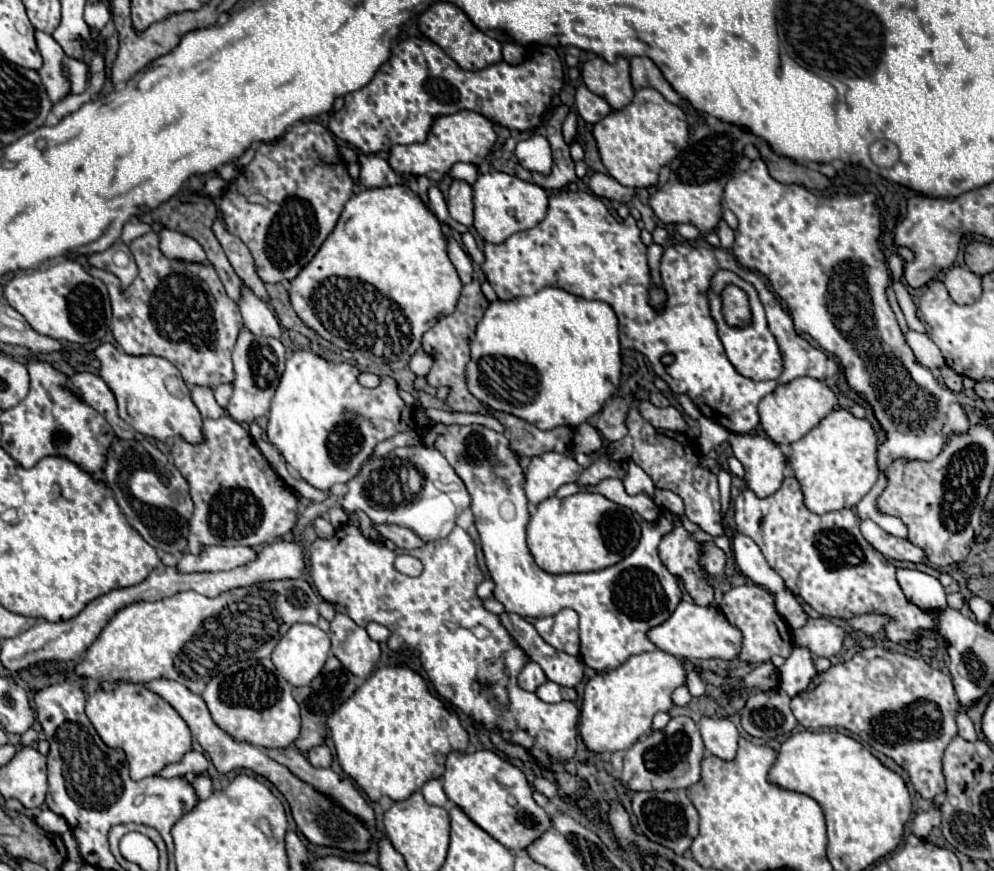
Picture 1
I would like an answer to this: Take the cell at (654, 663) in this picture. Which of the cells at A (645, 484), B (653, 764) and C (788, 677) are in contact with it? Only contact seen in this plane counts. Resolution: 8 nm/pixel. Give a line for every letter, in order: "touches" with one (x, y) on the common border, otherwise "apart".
A: apart
B: touches (636, 741)
C: apart

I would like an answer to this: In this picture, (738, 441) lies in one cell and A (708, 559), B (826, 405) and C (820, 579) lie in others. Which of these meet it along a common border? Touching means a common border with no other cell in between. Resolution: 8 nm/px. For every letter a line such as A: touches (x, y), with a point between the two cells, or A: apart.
A: apart
B: touches (774, 441)
C: touches (769, 494)

